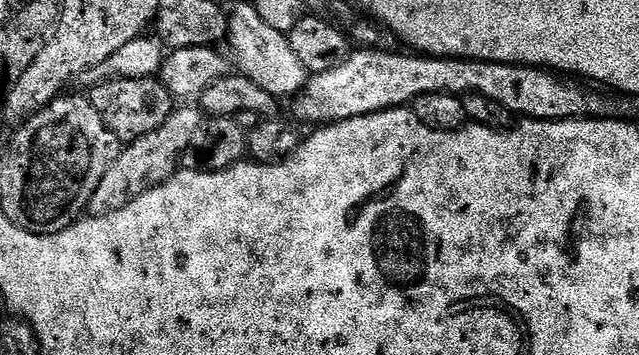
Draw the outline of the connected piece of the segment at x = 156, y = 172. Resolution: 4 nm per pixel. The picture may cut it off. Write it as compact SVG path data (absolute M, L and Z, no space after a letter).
M175 108L170 117L164 119L164 123L160 123L160 127L156 127L156 131L129 142L123 148L116 163L112 163L112 167L108 167L108 175L104 175L104 179L100 179L100 187L96 187L90 200L89 212L93 216L99 217L116 211L120 207L132 203L132 199L136 199L144 191L151 189L153 185L164 183L168 178L174 176L180 169L178 156L197 139L198 133L200 137L203 129L204 113L201 108Z

